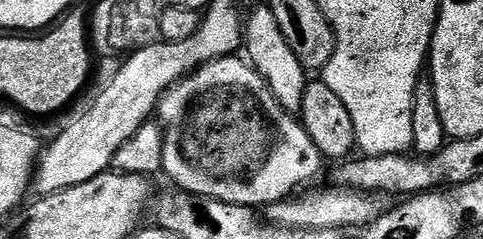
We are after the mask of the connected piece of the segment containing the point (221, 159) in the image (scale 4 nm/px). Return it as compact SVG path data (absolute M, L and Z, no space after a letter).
M239 57L215 59L212 63L206 63L198 71L184 75L178 83L173 84L159 99L157 108L157 122L163 132L163 169L162 174L168 175L175 182L174 186L180 191L188 191L191 195L209 197L217 201L225 201L242 207L266 208L269 203L280 203L282 199L294 196L298 187L306 185L310 179L319 175L319 170L325 166L325 160L320 155L317 145L309 137L309 133L303 128L302 122L292 112L287 111L275 99L275 94L269 89L269 85L255 72L250 63Z

